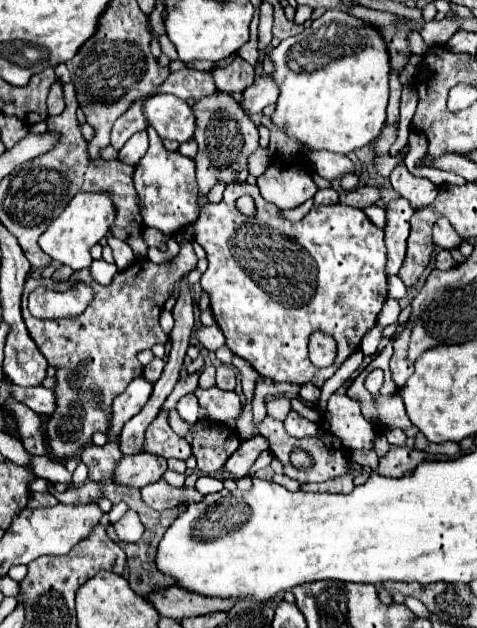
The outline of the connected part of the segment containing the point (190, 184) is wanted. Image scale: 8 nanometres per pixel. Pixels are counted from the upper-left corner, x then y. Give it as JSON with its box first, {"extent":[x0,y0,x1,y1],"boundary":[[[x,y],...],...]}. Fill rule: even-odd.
{"extent":[133,128,197,238],"boundary":[[[147,128],[149,132],[149,150],[147,154],[141,158],[141,162],[135,166],[135,174],[133,174],[133,180],[135,180],[135,188],[137,188],[137,194],[139,194],[139,208],[141,208],[141,216],[145,220],[145,226],[151,226],[151,228],[157,228],[161,230],[167,238],[169,236],[175,236],[181,228],[185,226],[191,226],[197,218],[197,182],[195,182],[195,162],[179,152],[169,152],[159,134],[155,132],[155,128]]]}

